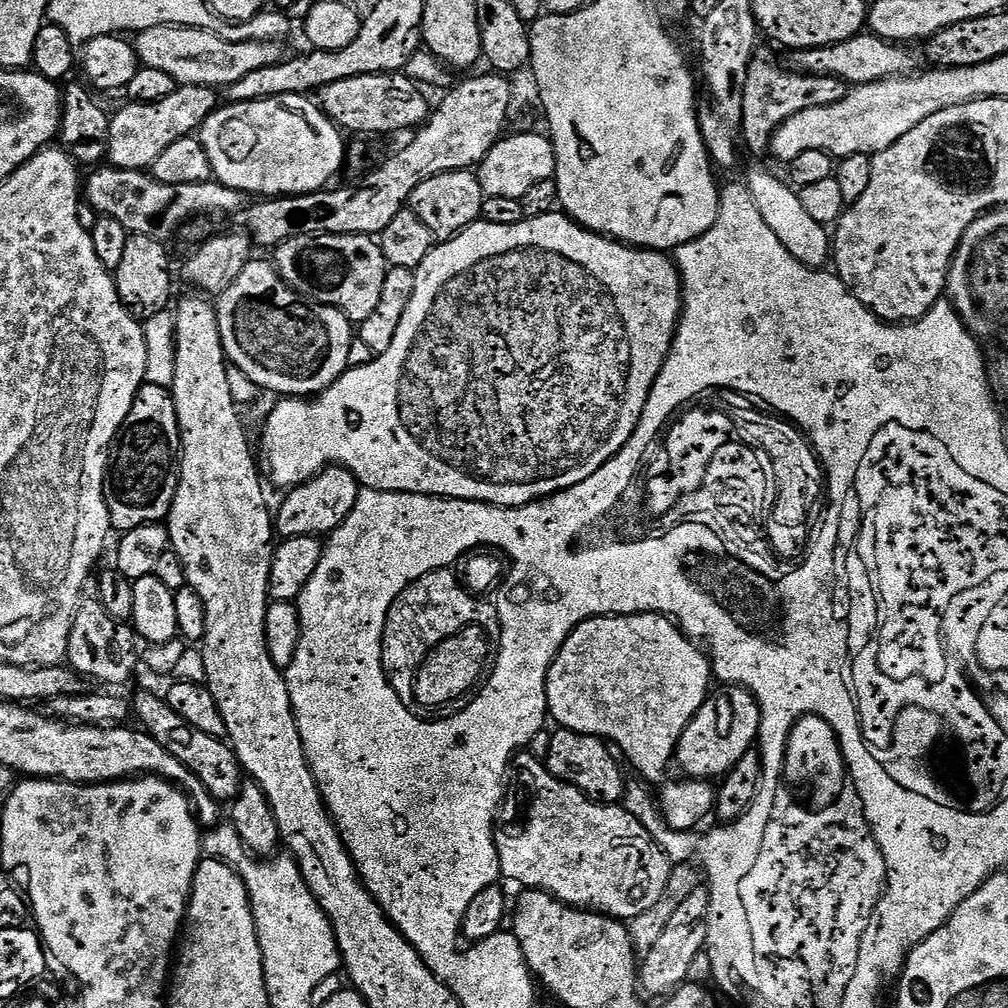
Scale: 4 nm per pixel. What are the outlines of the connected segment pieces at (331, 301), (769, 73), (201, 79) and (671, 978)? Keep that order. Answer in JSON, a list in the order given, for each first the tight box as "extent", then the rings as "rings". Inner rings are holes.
[{"extent":[274,236,389,326],"rings":[[[295,236],[274,249],[274,267],[277,274],[305,300],[336,308],[352,325],[359,326],[374,314],[378,298],[382,296],[382,282],[386,282],[389,262],[379,243],[371,236]]]},{"extent":[740,47,849,153],"rings":[[[761,47],[750,62],[750,74],[746,74],[746,90],[742,94],[742,126],[740,135],[743,147],[752,152],[767,153],[777,130],[794,114],[818,106],[830,106],[846,98],[849,85],[835,76],[813,76],[791,67],[783,68],[770,49]]]},{"extent":[134,24,286,90],"rings":[[[177,24],[154,26],[150,30],[135,33],[134,47],[143,67],[170,74],[170,78],[174,78],[180,86],[193,84],[213,90],[227,90],[234,82],[246,78],[246,74],[279,64],[286,56],[285,45],[279,40],[247,39],[234,42],[211,28]]]},{"extent":[638,884,709,1000],"rings":[[[701,884],[688,895],[677,910],[674,910],[668,925],[664,927],[662,935],[654,943],[650,953],[641,959],[638,968],[638,986],[645,997],[652,996],[654,1000],[666,998],[689,979],[692,964],[707,945],[709,904],[709,892],[707,887]]]}]

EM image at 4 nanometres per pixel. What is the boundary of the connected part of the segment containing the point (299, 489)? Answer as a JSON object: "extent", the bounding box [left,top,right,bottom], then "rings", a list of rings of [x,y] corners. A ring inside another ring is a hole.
{"extent":[274,464,362,540],"rings":[[[330,464],[311,476],[306,482],[287,489],[280,509],[274,512],[274,532],[277,537],[289,540],[303,536],[327,537],[346,522],[358,502],[362,485],[355,474],[342,464]]]}

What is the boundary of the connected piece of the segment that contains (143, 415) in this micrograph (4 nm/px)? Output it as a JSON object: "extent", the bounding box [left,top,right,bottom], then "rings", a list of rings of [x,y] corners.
{"extent":[104,383,180,534],"rings":[[[145,383],[137,390],[136,401],[132,403],[130,414],[126,414],[110,449],[104,501],[108,507],[112,527],[117,533],[123,534],[147,524],[167,521],[180,481],[180,450],[180,423],[171,391],[162,386]]]}

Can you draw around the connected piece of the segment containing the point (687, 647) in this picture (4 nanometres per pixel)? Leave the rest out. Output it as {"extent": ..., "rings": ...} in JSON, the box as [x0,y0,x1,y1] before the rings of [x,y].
{"extent":[548,612,714,786],"rings":[[[638,612],[635,616],[594,616],[582,621],[582,623],[580,623],[580,625],[578,625],[577,628],[568,635],[564,645],[560,648],[559,652],[556,653],[556,660],[552,663],[552,665],[550,666],[550,670],[548,671],[548,711],[550,713],[551,719],[553,721],[555,719],[557,720],[555,723],[559,725],[559,727],[569,728],[570,730],[574,730],[575,732],[581,732],[582,734],[586,734],[587,736],[598,736],[601,740],[605,742],[611,742],[613,745],[615,745],[615,747],[618,749],[618,752],[618,747],[620,747],[621,753],[619,752],[619,755],[623,757],[625,761],[627,761],[626,759],[628,759],[629,762],[632,763],[633,770],[636,771],[638,775],[640,775],[637,777],[639,777],[641,781],[647,782],[649,785],[655,786],[655,784],[658,783],[659,780],[667,774],[668,767],[673,767],[678,742],[682,738],[682,734],[686,730],[686,726],[696,717],[696,715],[698,714],[698,710],[703,706],[705,700],[708,699],[710,695],[710,687],[708,688],[708,683],[713,683],[713,680],[714,673],[709,657],[705,655],[705,653],[702,651],[701,645],[699,643],[689,640],[688,637],[680,631],[679,627],[677,627],[677,625],[673,623],[671,619],[669,619],[669,617],[661,616],[658,612]]]}

